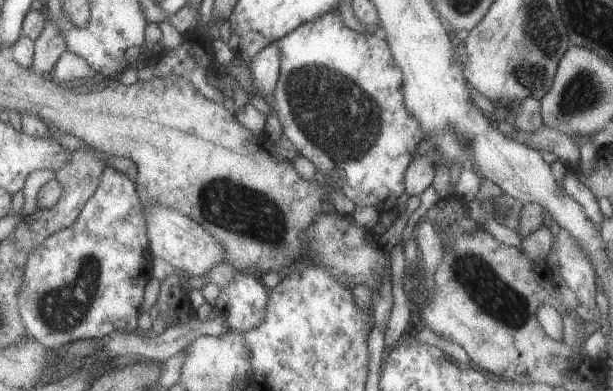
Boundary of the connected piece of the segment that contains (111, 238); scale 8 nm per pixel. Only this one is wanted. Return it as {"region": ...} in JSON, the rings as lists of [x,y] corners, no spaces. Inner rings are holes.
{"region":[[[108,166],[105,169],[100,187],[96,190],[95,195],[88,200],[76,223],[72,227],[52,234],[44,242],[44,245],[40,245],[39,248],[36,248],[30,254],[25,271],[25,280],[19,293],[20,313],[24,323],[27,325],[27,333],[47,348],[56,349],[78,340],[102,339],[104,335],[112,332],[139,332],[138,317],[140,317],[140,313],[142,312],[141,307],[142,303],[144,303],[144,291],[147,291],[146,285],[150,283],[152,277],[154,278],[155,265],[153,261],[155,258],[151,250],[149,225],[143,212],[143,201],[141,200],[137,183],[135,180],[132,181],[127,174]]]}

